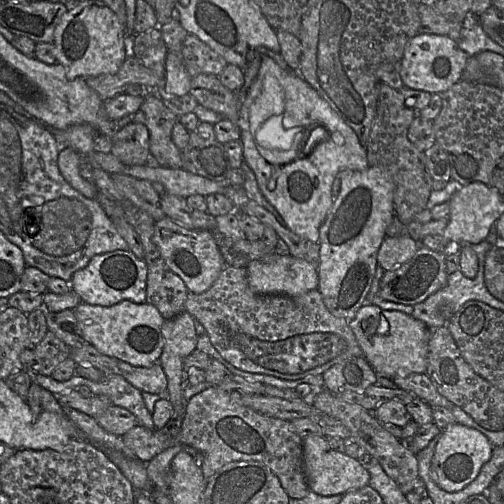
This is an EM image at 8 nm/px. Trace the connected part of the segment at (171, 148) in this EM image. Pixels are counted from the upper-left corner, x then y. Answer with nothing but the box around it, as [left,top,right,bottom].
[133,94,181,169]

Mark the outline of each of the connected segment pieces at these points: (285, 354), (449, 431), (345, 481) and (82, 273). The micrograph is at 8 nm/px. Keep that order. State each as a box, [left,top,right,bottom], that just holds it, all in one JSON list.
[[185,266,363,380],[431,422,494,492],[303,434,369,496],[70,251,147,306]]

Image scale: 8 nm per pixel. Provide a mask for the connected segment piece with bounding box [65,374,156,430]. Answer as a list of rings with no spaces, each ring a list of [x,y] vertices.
[[[105,374],[101,381],[91,381],[87,378],[85,380],[86,383],[66,387],[66,391],[73,391],[79,386],[86,386],[95,395],[108,397],[112,405],[130,411],[137,418],[138,424],[151,430],[156,429],[152,414],[144,403],[142,392],[124,377],[119,374]]]

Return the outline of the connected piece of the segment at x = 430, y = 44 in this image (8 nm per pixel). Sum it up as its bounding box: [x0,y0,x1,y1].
[399,34,469,94]

